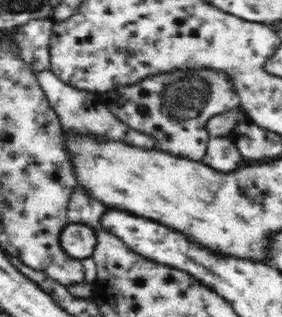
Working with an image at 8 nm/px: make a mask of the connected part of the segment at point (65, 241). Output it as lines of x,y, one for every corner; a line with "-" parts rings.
69,223
59,233
60,247
74,259
91,257
96,243
95,229
84,224

